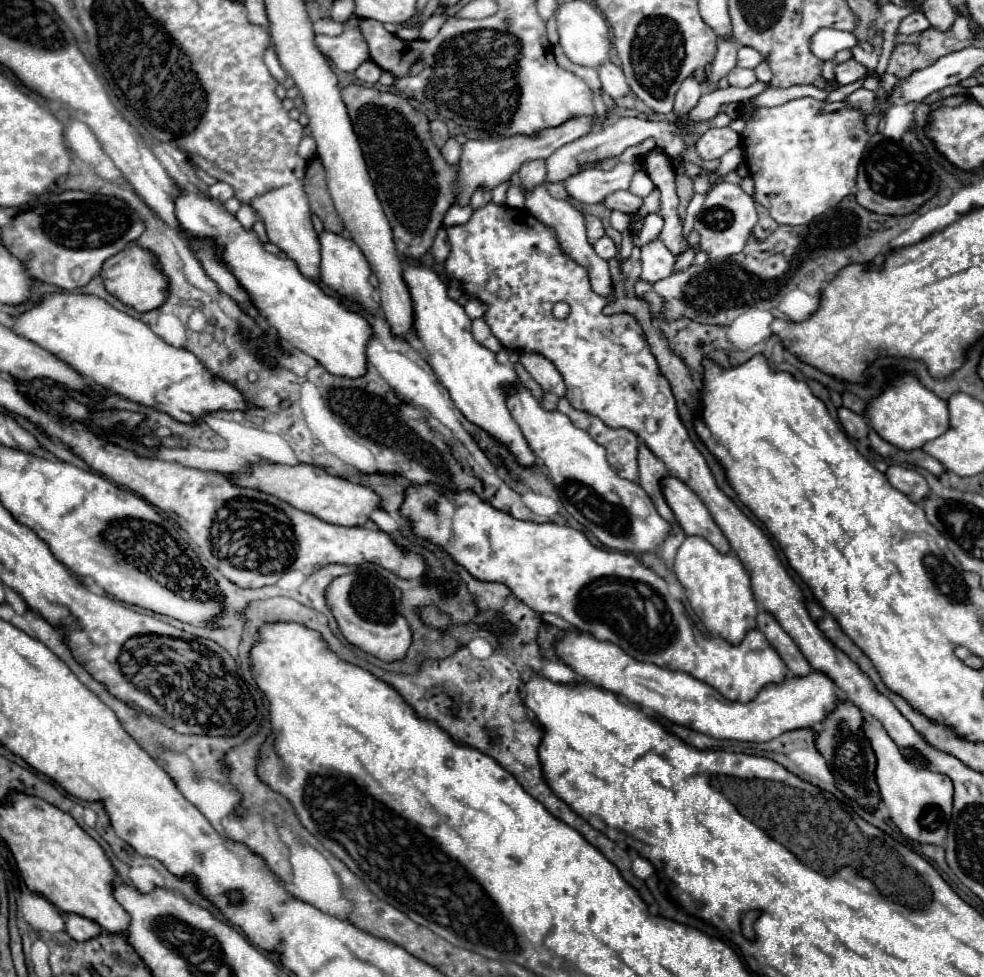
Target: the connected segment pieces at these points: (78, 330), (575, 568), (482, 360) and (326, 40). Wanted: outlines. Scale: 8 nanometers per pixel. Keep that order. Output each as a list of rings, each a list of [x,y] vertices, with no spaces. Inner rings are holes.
[[[45,293],[35,307],[13,317],[13,321],[13,331],[19,337],[53,353],[89,383],[159,409],[181,423],[191,423],[193,415],[245,407],[241,393],[229,383],[217,383],[193,353],[165,343],[141,319],[115,309],[95,295]]]
[[[437,483],[409,485],[401,503],[401,515],[411,521],[411,531],[417,537],[439,545],[475,579],[503,583],[533,611],[555,613],[573,627],[593,633],[601,641],[617,643],[625,653],[633,655],[639,661],[689,673],[691,677],[711,685],[729,701],[749,703],[757,697],[761,687],[769,683],[781,683],[787,675],[783,659],[759,629],[751,629],[741,645],[729,645],[721,637],[703,637],[701,631],[695,629],[695,625],[689,621],[681,601],[669,595],[667,583],[659,575],[647,569],[633,555],[591,545],[585,533],[571,529],[569,525],[557,525],[553,521],[521,521],[505,511],[495,509],[491,503],[481,501],[473,491],[461,491],[453,495],[453,491],[441,489],[437,487]]]
[[[405,261],[403,277],[413,297],[413,331],[421,339],[427,355],[431,357],[431,367],[439,383],[449,391],[455,407],[467,417],[467,421],[487,431],[497,443],[509,447],[519,465],[533,467],[537,463],[535,455],[507,409],[507,395],[515,393],[515,383],[519,381],[515,369],[511,365],[497,363],[495,353],[487,347],[481,347],[481,343],[473,339],[469,331],[471,319],[457,301],[449,299],[447,285],[439,279],[435,271],[421,267],[417,261]]]
[[[353,15],[343,23],[341,35],[337,35],[337,37],[317,35],[315,37],[321,53],[325,57],[329,57],[335,67],[339,67],[341,71],[347,71],[347,73],[357,71],[357,67],[361,63],[371,59],[367,41],[359,31],[359,23],[361,23],[361,17]]]

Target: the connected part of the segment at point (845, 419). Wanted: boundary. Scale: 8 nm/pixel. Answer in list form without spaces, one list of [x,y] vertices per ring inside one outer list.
[[[845,407],[839,409],[839,421],[841,421],[845,433],[847,433],[849,437],[853,437],[853,439],[863,439],[863,437],[867,437],[867,433],[869,433],[867,421],[865,421],[861,415],[857,415],[857,413],[853,413],[853,411],[845,409]]]

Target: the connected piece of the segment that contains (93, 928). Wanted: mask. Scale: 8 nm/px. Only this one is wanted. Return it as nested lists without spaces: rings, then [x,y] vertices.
[[[65,915],[65,925],[67,925],[67,933],[75,941],[93,939],[93,935],[99,935],[101,933],[101,927],[97,923],[93,923],[91,919],[79,917],[79,915]]]

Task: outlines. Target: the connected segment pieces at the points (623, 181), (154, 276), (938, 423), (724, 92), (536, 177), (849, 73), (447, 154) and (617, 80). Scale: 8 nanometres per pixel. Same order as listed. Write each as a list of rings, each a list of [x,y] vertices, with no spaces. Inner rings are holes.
[[[617,163],[609,171],[591,167],[569,177],[565,181],[565,189],[581,203],[601,203],[607,195],[621,189],[629,189],[633,173],[635,167],[631,163]]]
[[[127,245],[123,251],[109,257],[103,263],[101,277],[103,277],[105,289],[121,303],[133,307],[135,311],[141,311],[141,313],[153,311],[165,303],[165,291],[169,283],[165,283],[165,275],[157,271],[157,263],[153,263],[153,255],[149,255],[149,251],[141,251],[139,245]]]
[[[903,375],[893,385],[889,385],[883,395],[875,397],[867,405],[865,417],[871,427],[889,443],[903,451],[921,449],[925,443],[943,435],[949,429],[949,409],[943,399],[925,389],[915,375]]]
[[[755,83],[751,87],[727,87],[727,89],[717,89],[713,93],[705,93],[697,107],[687,115],[687,121],[709,121],[713,119],[717,113],[719,113],[719,107],[725,105],[725,103],[733,103],[733,101],[745,101],[745,99],[751,99],[751,97],[757,97],[763,89],[767,89],[765,83]]]
[[[537,159],[537,161],[529,161],[519,169],[519,179],[521,179],[521,189],[523,191],[531,191],[533,187],[541,185],[545,181],[545,161]]]
[[[849,59],[845,63],[839,63],[835,67],[835,79],[839,85],[847,85],[847,83],[853,83],[857,81],[859,77],[865,75],[865,67],[861,63],[857,63],[855,59]]]
[[[449,139],[449,141],[445,143],[445,147],[441,149],[441,153],[443,153],[443,157],[445,157],[445,161],[447,161],[449,165],[457,165],[459,159],[461,159],[461,145],[459,145],[455,139]]]
[[[611,61],[599,67],[599,77],[601,77],[601,83],[603,83],[603,91],[607,95],[611,95],[613,99],[621,99],[621,97],[631,93],[621,67],[613,65]]]

